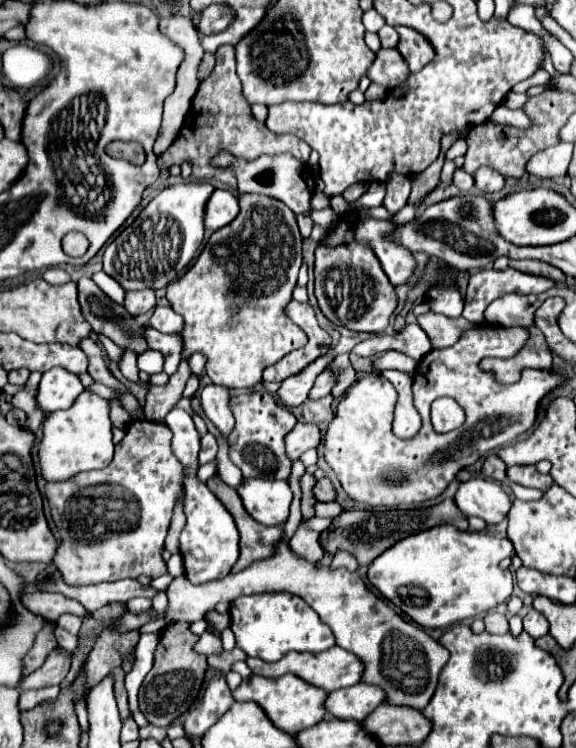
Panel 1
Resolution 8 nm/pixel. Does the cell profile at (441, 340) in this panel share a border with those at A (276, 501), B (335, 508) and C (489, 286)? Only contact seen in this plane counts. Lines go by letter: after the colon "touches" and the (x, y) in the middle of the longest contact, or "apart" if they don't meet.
A: apart
B: apart
C: touches (469, 320)

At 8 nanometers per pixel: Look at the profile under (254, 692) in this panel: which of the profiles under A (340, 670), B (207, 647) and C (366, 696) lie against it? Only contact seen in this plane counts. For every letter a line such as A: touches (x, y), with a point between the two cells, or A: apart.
A: touches (297, 676)
B: apart
C: touches (325, 706)

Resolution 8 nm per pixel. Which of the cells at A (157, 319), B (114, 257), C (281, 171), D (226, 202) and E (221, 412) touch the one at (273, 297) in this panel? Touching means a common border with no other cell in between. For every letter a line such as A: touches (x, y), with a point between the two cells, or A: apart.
A: touches (182, 319)
B: touches (186, 268)
C: touches (273, 198)
D: touches (235, 217)
E: touches (221, 384)

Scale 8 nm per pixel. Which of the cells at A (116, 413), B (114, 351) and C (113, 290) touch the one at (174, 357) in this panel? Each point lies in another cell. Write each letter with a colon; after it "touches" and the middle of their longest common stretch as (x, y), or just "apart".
A: apart
B: apart
C: apart

